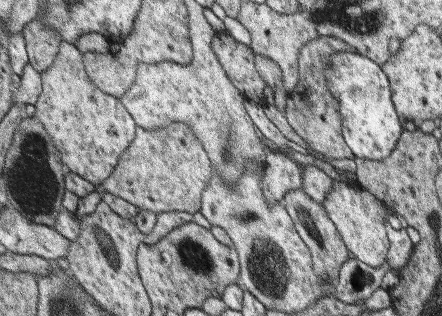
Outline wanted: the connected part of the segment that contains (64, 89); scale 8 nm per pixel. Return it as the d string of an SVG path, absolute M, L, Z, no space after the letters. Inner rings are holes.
M63 41L54 64L42 72L43 91L34 105L34 116L53 136L71 172L101 185L111 178L124 152L135 142L139 125L121 99L104 92L90 78L83 55L74 43Z

